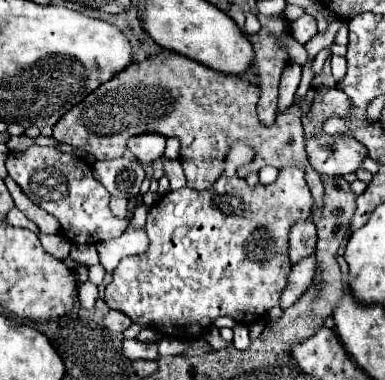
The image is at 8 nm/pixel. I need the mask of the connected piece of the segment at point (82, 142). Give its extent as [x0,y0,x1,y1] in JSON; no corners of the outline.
[54,50,322,214]

